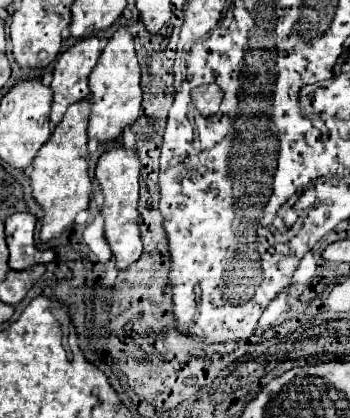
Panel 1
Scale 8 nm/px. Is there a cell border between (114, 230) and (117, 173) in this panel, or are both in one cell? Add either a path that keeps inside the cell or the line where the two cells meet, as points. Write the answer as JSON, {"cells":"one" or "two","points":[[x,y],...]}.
{"cells":"one","points":[[115,202]]}

